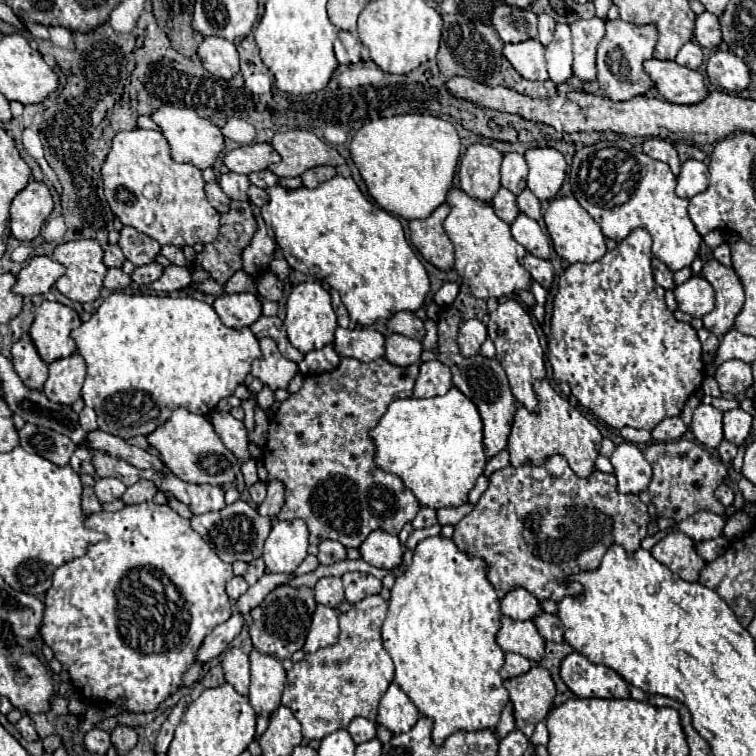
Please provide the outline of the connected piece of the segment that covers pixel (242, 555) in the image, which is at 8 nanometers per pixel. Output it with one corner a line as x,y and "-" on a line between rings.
236,501
232,505
226,505
222,511
210,511
202,515
194,515
192,519
192,529
216,551
216,555
226,561
252,561
262,555
264,541
268,537
268,531
272,529
272,521
264,519
262,515
256,513
254,507
250,507
246,501

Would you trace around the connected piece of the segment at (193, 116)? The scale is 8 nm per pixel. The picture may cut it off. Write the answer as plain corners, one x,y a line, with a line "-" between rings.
162,105
150,115
150,119
160,127
162,135
170,143
170,155
176,163
190,163
198,169
206,169
214,165
218,153
224,149
224,137
220,129
208,119
200,117
194,109
176,109
172,105

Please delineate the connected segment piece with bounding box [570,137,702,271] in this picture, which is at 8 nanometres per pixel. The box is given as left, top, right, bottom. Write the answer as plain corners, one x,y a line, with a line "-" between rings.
616,137
578,149
570,165
570,187
606,237
622,241
632,229
642,227
652,235
654,257
668,269
678,271
696,259
702,237
688,217
690,201
674,193
676,175
666,163
636,151
628,139

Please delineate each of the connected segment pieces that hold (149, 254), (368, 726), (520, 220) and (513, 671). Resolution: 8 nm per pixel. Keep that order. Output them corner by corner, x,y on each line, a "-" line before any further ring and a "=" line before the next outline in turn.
124,227
120,231
118,245
120,245
124,257
128,261
132,261
136,267
152,263
156,259
156,255
160,253
160,243
156,243
154,239
150,239
144,233
138,233
132,227
=
356,717
356,719
350,723
348,733
352,735
352,739
354,739
356,743
364,743
364,741
376,737
376,723
370,721
370,719
364,719
364,717
=
520,213
514,223
510,225
510,231
512,231
512,237
532,255
540,257
540,259
550,259
550,245
548,245
548,239
546,235
542,233
540,225
530,219
528,215
=
506,653
506,663
504,663
500,675
502,675
502,679
512,679
512,677
526,673
530,667
532,667
532,663
526,657
522,657
518,653

